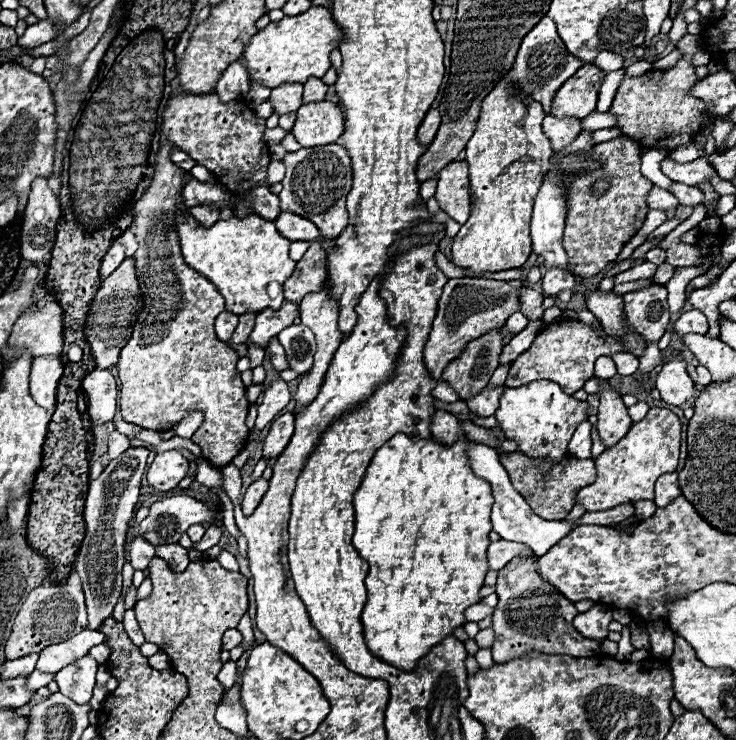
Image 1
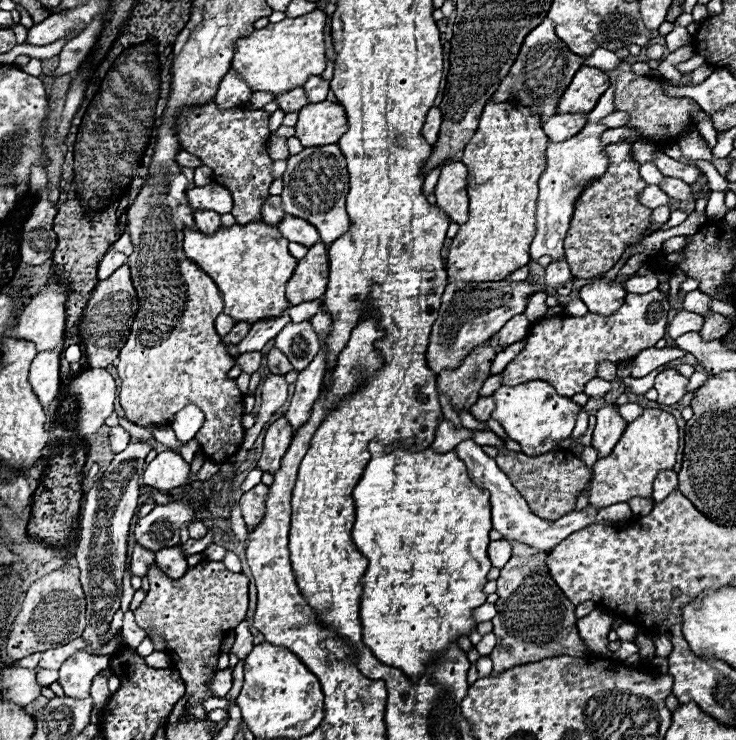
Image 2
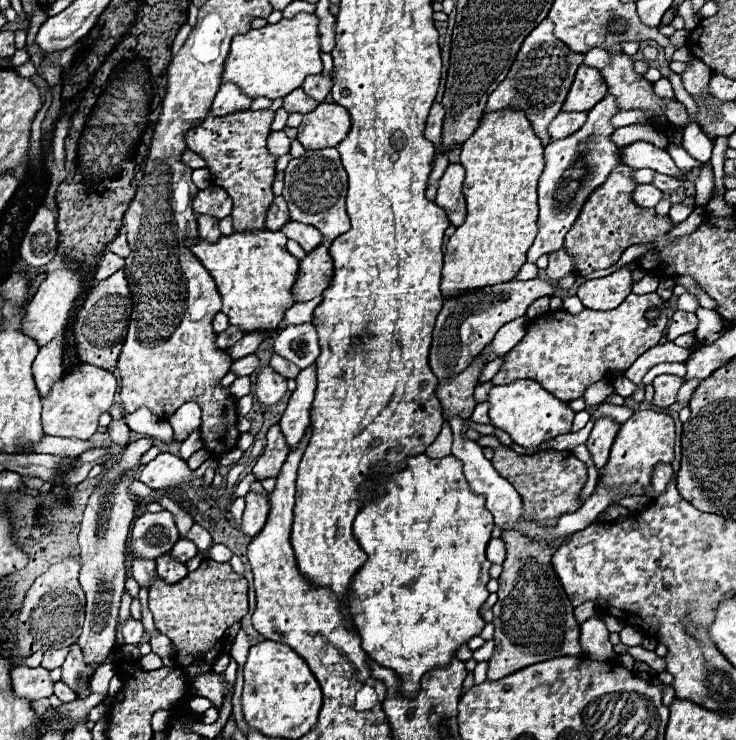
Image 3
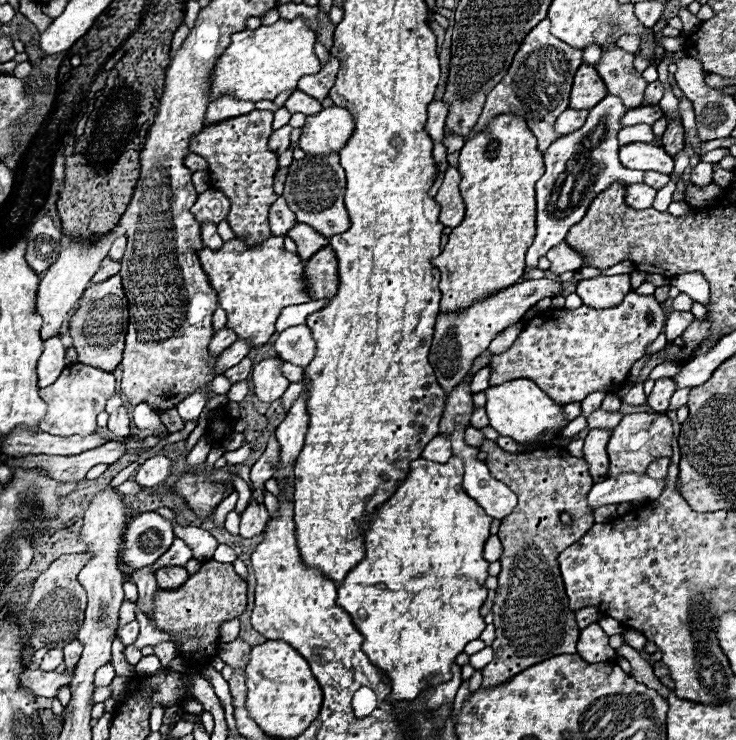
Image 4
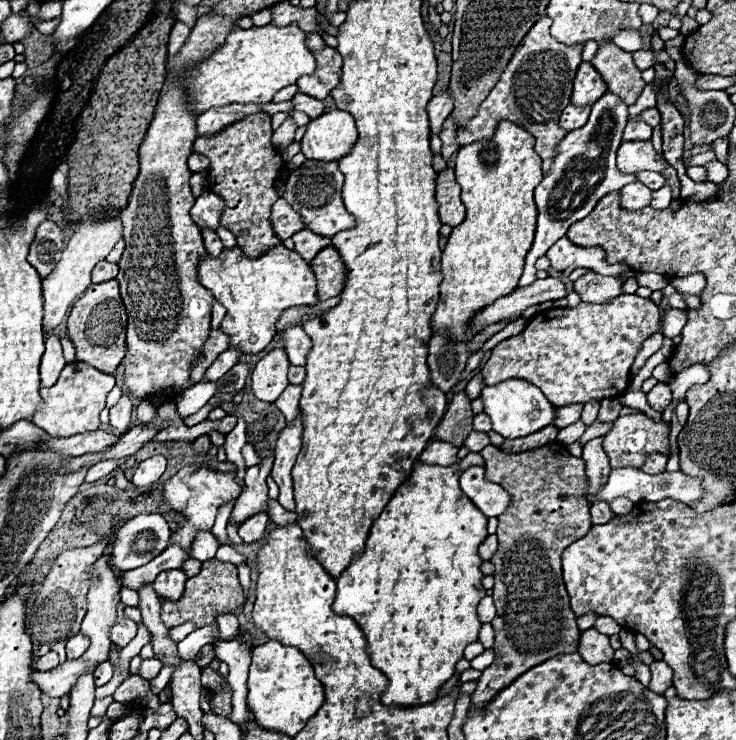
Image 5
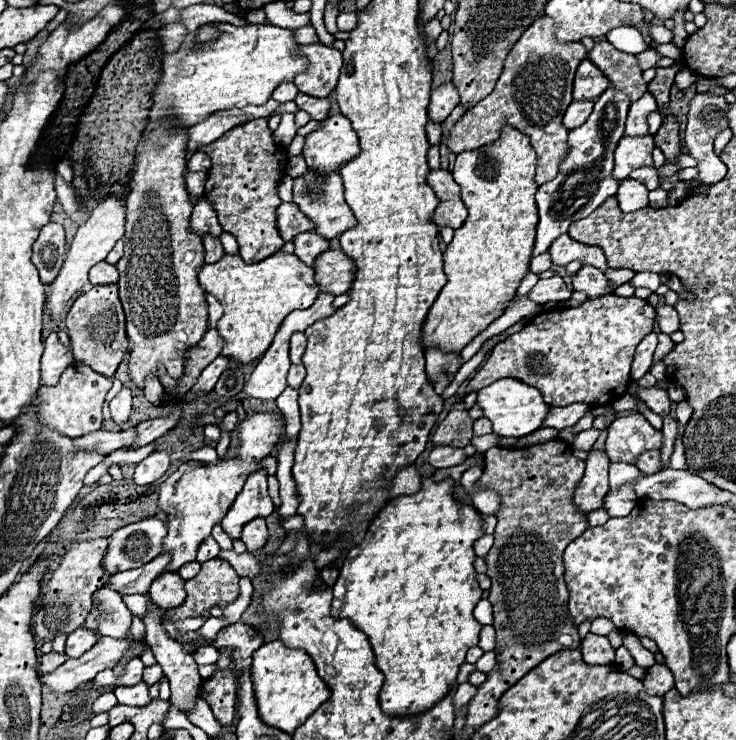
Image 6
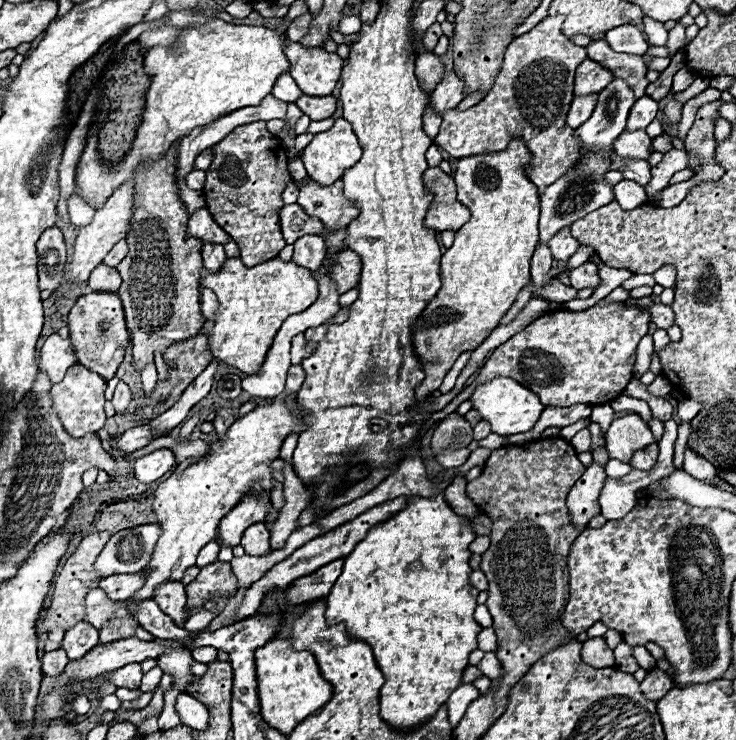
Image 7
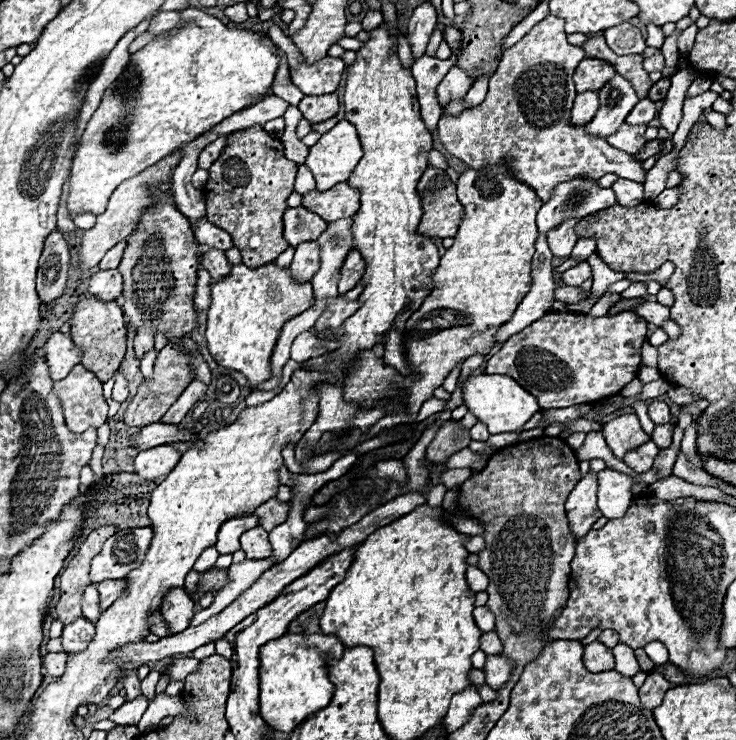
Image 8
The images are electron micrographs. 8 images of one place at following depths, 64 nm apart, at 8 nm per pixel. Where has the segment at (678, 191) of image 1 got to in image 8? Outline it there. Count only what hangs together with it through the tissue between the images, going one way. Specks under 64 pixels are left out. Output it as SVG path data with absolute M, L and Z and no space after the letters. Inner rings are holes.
M556 16L544 18L522 40L518 40L514 46L504 50L500 66L490 78L488 96L480 106L464 110L458 116L444 114L440 118L438 138L442 146L452 156L460 158L472 168L482 168L486 164L496 164L498 160L506 160L512 176L520 178L524 184L530 184L542 202L548 200L556 184L564 180L572 180L576 176L600 178L604 174L618 174L620 178L636 180L644 184L646 172L640 160L636 160L634 156L628 156L626 152L612 148L606 140L596 140L588 136L584 128L576 128L570 124L570 110L576 98L572 74L584 56L586 52L580 46L568 44L562 18L556 18Z

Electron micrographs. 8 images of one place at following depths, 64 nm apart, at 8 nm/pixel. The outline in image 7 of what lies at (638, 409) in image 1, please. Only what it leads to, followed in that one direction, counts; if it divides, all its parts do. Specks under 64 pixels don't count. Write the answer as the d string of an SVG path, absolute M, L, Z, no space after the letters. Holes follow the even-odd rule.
M588 428L580 430L580 432L570 440L570 444L574 446L576 452L586 452L586 450L592 446L592 434L590 434L590 430L588 430Z

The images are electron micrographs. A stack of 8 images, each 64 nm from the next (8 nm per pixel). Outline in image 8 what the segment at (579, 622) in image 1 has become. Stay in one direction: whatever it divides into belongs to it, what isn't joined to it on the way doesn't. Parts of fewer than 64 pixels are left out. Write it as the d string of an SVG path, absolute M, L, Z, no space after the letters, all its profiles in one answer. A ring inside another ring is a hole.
M594 640L584 646L584 666L590 672L606 672L614 668L614 656L612 650L606 648L602 642Z

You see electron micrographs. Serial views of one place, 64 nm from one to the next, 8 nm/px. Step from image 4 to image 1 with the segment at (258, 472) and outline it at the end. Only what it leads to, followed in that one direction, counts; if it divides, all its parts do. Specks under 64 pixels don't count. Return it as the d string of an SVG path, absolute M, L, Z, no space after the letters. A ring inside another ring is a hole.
M286 412L282 416L278 416L272 422L272 428L264 440L264 456L270 458L270 466L274 466L276 456L286 448L290 436L294 432L294 416L292 412Z

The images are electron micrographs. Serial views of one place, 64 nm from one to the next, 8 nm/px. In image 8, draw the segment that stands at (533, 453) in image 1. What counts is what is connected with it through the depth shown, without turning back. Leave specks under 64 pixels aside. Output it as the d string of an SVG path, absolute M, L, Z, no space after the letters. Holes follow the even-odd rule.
M502 374L470 376L464 382L464 404L482 424L488 426L490 434L522 430L522 426L540 410L538 400L530 392L520 388L520 384L516 384L516 380L512 380L510 376Z

